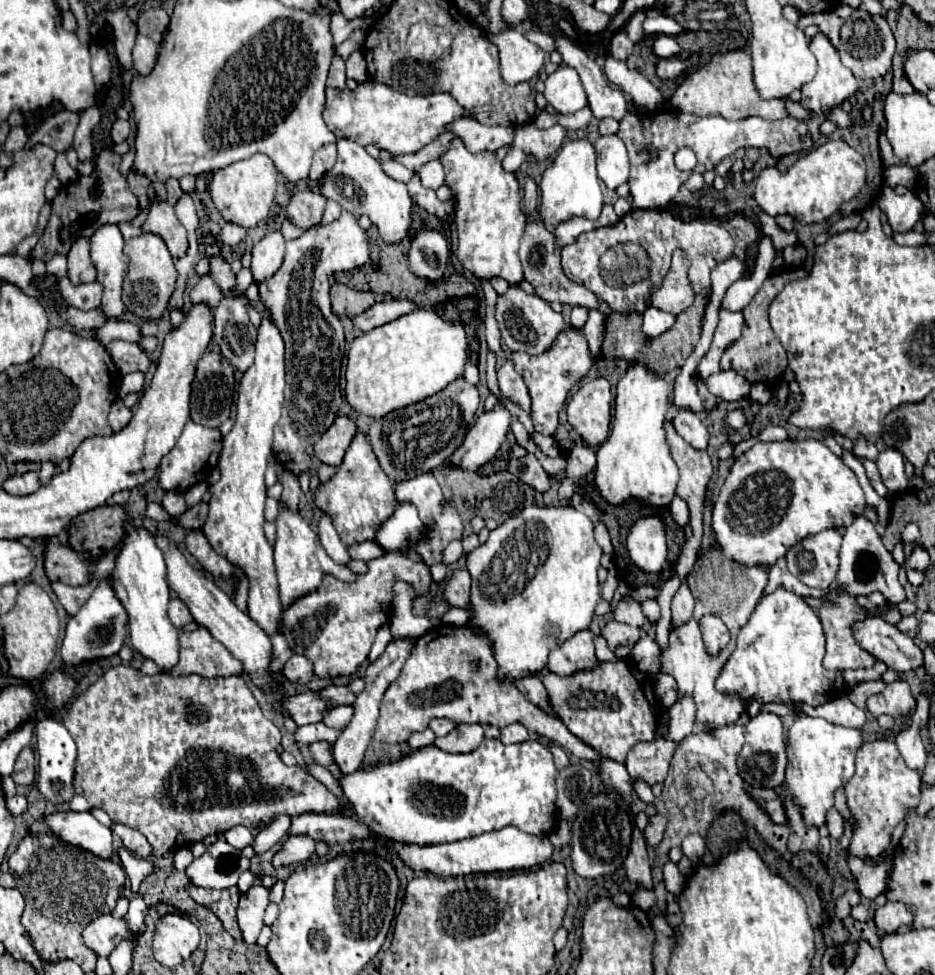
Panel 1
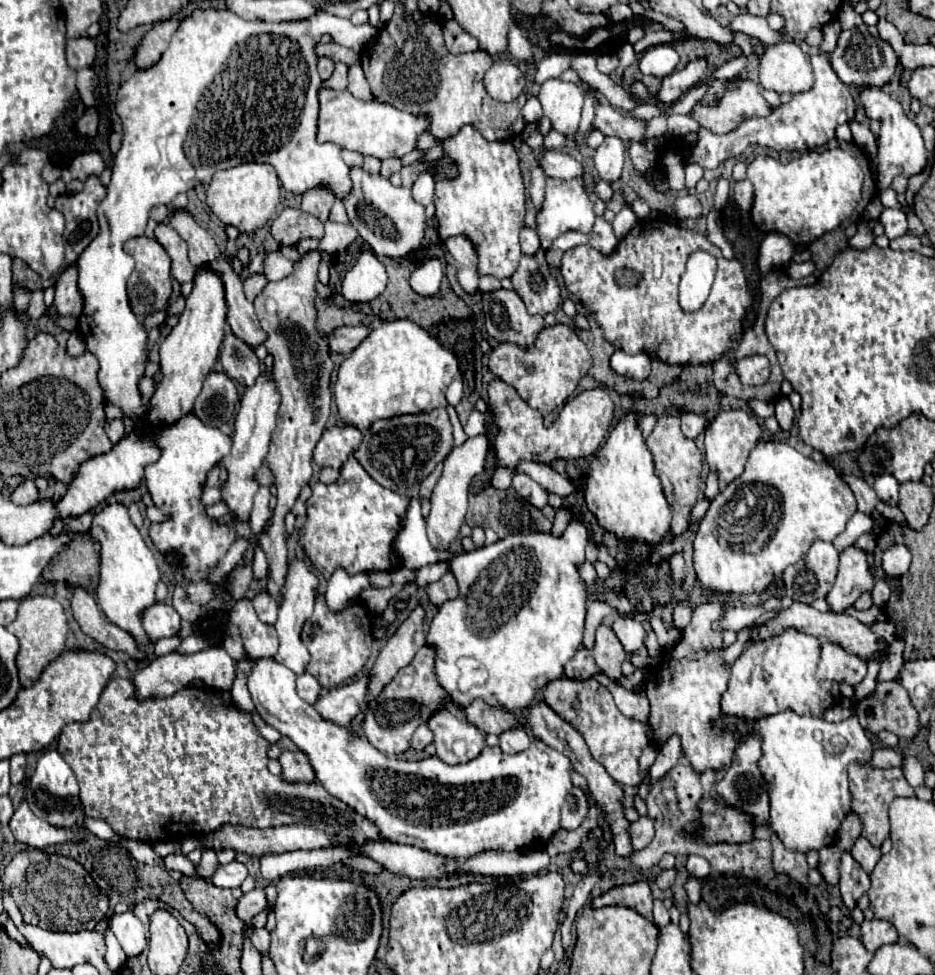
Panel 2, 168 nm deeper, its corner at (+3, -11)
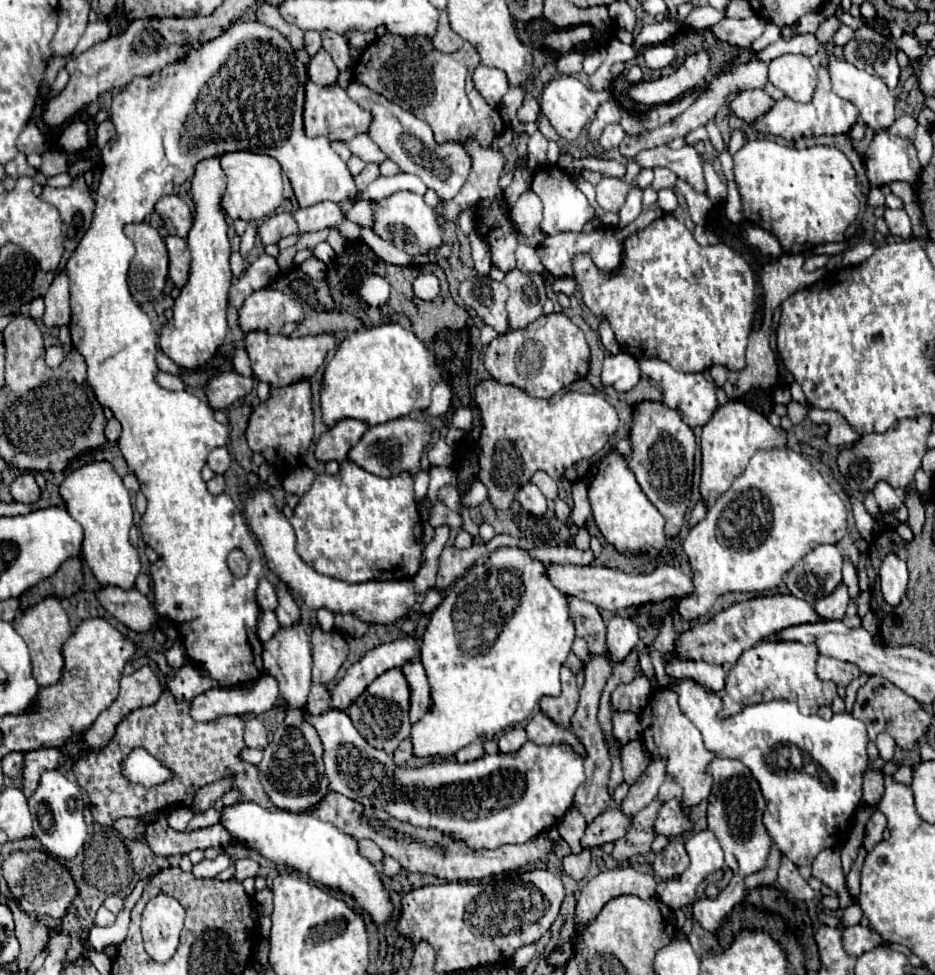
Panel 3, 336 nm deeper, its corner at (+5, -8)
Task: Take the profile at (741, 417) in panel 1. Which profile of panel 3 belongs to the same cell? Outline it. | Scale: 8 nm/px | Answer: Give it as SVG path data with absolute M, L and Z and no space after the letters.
M729 402L721 406L713 418L703 426L701 434L701 452L703 452L703 470L701 470L701 496L707 506L729 490L731 482L745 470L749 458L755 450L761 448L783 448L787 446L787 432L777 434L767 418L755 410L745 408L745 404Z

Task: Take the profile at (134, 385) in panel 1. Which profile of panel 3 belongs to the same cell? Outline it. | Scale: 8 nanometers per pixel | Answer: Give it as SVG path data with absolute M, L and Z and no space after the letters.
M157 372L157 384L161 384L161 388L165 388L165 390L185 390L183 380L179 376L167 374L167 372Z

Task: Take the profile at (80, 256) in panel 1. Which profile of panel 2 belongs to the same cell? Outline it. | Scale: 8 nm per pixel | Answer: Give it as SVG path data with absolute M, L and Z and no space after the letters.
M75 265L67 267L57 283L55 283L55 301L53 301L55 313L57 315L69 315L69 317L77 317L83 309L83 297L79 295L77 289L77 269Z

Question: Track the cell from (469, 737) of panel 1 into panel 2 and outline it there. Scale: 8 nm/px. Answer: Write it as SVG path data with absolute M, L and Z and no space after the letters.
M445 701L445 705L437 709L425 723L433 731L437 757L449 765L467 763L485 747L485 733L459 715L463 715L463 711Z

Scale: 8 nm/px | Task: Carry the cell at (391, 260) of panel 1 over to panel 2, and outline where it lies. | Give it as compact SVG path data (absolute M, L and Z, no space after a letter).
M381 257L381 263L385 263L387 267L387 273L389 273L389 283L387 283L387 289L383 291L383 295L379 295L379 301L381 301L381 313L379 317L383 321L393 321L393 319L411 319L413 323L421 325L423 329L443 321L443 319L467 319L471 315L469 307L459 299L455 297L455 303L449 305L443 297L421 297L421 295L415 295L415 291L411 291L411 285L409 285L409 275L411 275L411 261L407 259L389 259L389 257Z

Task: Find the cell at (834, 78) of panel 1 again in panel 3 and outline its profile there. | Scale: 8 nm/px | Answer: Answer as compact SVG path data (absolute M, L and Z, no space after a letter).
M825 66L817 68L817 80L819 80L817 90L815 90L815 96L811 102L801 104L791 98L781 98L775 102L775 106L769 112L765 112L765 116L759 116L751 126L761 134L779 136L783 140L795 140L797 136L811 138L811 136L823 136L823 134L847 134L851 130L851 126L857 122L857 116L859 116L857 108L851 102L839 98L831 90L829 70Z

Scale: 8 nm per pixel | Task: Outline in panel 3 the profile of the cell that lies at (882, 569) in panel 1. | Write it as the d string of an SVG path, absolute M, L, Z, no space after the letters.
M841 582L829 596L815 602L815 610L825 620L841 620L847 604L849 604L849 592L847 592L847 586Z

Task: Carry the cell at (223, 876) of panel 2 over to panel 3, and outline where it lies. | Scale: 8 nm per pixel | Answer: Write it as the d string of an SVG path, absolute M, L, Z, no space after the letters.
M243 858L243 860L235 860L235 880L243 882L245 878L255 878L259 870L259 864L251 858Z

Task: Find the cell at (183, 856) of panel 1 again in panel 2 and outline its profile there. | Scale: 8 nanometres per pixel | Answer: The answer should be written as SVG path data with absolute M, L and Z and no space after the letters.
M211 849L203 851L203 859L201 859L201 863L197 865L197 873L199 873L203 879L209 879L209 877L215 875L217 867L219 867L219 861L217 861L215 851L211 851Z

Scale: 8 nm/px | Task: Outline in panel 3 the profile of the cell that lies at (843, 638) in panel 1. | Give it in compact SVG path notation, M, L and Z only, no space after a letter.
M819 656L819 660L817 660L817 676L821 680L831 680L837 686L847 686L859 674L861 674L861 670L855 664L835 660L829 656Z

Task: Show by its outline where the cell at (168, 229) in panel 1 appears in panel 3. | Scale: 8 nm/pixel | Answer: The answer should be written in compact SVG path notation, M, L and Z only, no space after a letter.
M167 236L165 238L167 252L169 252L169 276L177 288L185 286L189 276L189 248L183 238L179 236Z

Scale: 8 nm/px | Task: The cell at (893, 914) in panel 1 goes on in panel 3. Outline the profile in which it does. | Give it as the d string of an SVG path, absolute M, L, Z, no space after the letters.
M857 924L857 926L849 926L843 930L843 946L851 956L861 956L863 952L883 944L883 936L865 924Z

